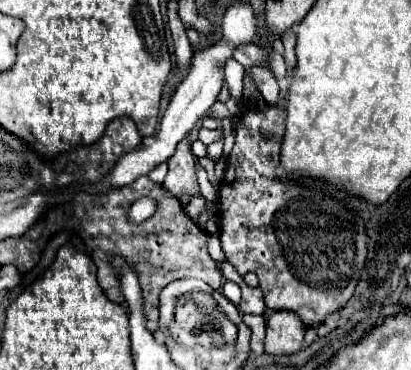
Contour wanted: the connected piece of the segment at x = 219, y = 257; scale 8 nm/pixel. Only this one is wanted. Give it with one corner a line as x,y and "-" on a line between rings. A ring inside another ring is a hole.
208,235
207,249
210,256
218,263
226,260
225,254
221,248
219,235

